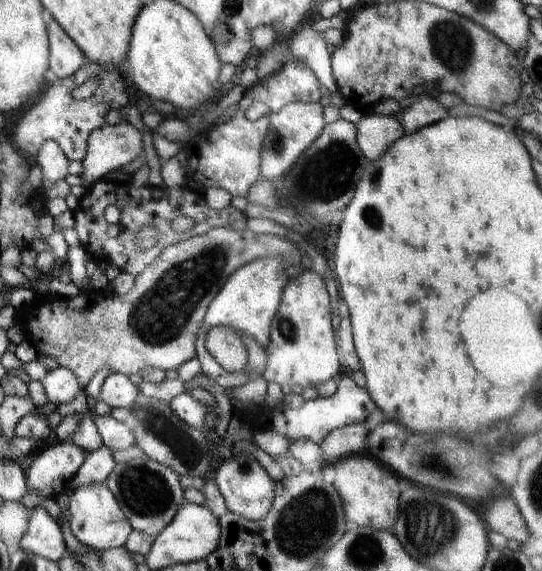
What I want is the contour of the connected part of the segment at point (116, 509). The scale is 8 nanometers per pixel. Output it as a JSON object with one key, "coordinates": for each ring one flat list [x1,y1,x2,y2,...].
{"coordinates":[[91,484,74,488,69,496,68,510,70,512,70,528,72,534,82,544,95,551,104,552,122,547,129,532,132,532,131,523,126,520,116,497,108,490,106,484]]}

